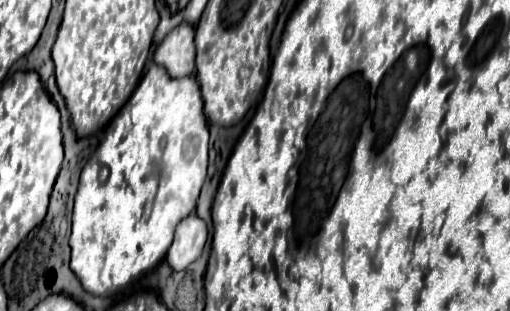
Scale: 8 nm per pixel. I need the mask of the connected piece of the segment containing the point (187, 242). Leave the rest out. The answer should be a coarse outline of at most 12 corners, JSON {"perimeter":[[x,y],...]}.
{"perimeter":[[193,212],[175,230],[167,264],[187,270],[203,252],[207,226]]}

